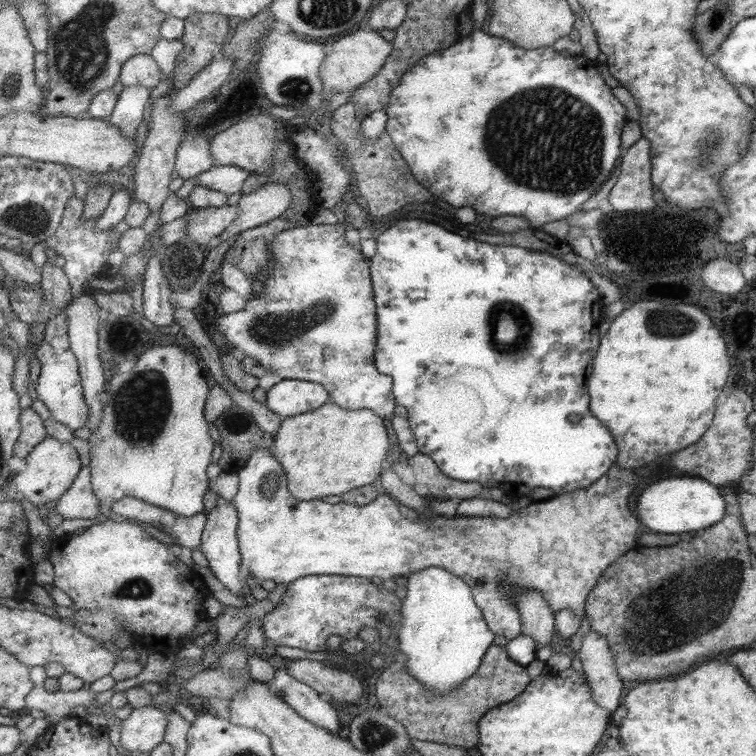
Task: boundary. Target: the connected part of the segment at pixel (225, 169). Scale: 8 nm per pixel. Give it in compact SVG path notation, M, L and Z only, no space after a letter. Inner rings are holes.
M212 166L198 175L196 185L209 187L210 190L222 191L224 194L241 193L250 172L237 166Z

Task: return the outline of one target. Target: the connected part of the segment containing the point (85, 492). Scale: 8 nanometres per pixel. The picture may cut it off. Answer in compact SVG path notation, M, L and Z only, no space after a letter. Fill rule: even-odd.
M89 465L83 466L73 485L57 501L54 510L62 518L67 520L94 519L100 514L101 504L92 491L91 474L92 468Z

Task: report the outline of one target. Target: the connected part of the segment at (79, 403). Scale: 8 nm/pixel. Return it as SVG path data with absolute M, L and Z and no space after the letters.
M68 303L62 310L58 310L58 314L54 314L48 322L46 322L46 328L44 328L44 340L38 344L38 348L36 348L36 352L34 354L36 355L36 358L40 360L41 362L41 372L38 378L38 381L34 384L33 389L37 391L37 399L40 400L43 404L48 407L48 410L51 412L51 418L54 420L58 420L60 423L64 423L64 426L68 426L68 428L71 428L73 431L78 430L78 428L82 428L84 426L84 422L89 421L90 417L90 407L88 400L85 398L84 393L84 385L81 382L81 372L80 372L80 362L77 358L77 356L73 352L73 348L70 346L70 340L69 340L69 328L70 328L70 318L66 318L66 307L68 307Z

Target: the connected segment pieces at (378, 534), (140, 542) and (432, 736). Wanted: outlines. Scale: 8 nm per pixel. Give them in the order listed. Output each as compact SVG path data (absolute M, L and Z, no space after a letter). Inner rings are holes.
M258 447L252 457L246 461L246 465L242 467L237 473L239 476L239 490L234 500L232 500L235 510L238 512L240 519L237 525L237 540L239 541L239 552L241 555L241 567L244 573L250 573L256 582L262 584L264 580L274 580L276 584L284 584L288 586L290 583L306 576L342 576L342 577L364 577L374 578L378 577L384 581L388 578L406 577L409 578L412 574L417 574L419 571L431 568L441 567L443 570L450 571L466 583L475 588L475 597L478 601L478 606L481 607L482 614L485 614L485 621L489 624L489 630L494 632L494 635L502 636L510 641L522 634L521 627L521 613L517 609L516 603L510 595L510 590L520 590L520 588L528 588L528 590L540 590L542 596L549 600L550 607L553 608L555 614L558 610L572 610L579 619L585 614L585 602L589 596L589 592L597 585L598 580L601 580L602 573L605 572L614 562L618 561L625 553L632 551L632 544L638 546L636 536L640 530L638 520L632 516L630 506L628 506L628 498L632 494L632 490L638 484L638 476L634 470L622 470L618 466L614 466L614 470L610 470L610 474L606 474L606 478L602 478L602 482L596 482L594 486L590 485L584 490L576 490L570 494L562 494L562 496L553 496L545 501L528 501L528 504L522 504L519 508L514 508L513 514L509 518L470 518L470 517L446 517L444 515L434 515L431 518L428 516L420 517L418 522L402 517L399 510L399 503L387 494L378 496L373 502L368 505L344 503L327 504L322 500L302 501L296 499L292 492L288 492L286 486L286 471L281 462L274 457L272 452L268 452L268 448Z
M106 520L94 524L84 534L72 536L68 542L60 544L58 554L54 550L50 551L48 560L54 567L54 587L69 594L76 608L116 612L118 622L133 637L137 647L146 648L150 652L172 654L184 642L188 643L190 632L200 620L204 620L204 615L200 614L204 600L204 586L200 582L200 576L194 574L176 556L172 556L168 545L150 538L137 522Z
M490 646L482 658L481 668L448 694L432 694L430 688L418 682L412 674L405 671L406 668L405 657L401 656L377 677L374 688L378 706L400 722L412 739L465 749L476 747L480 741L481 734L478 730L481 718L496 706L513 701L531 681L526 667L514 662L506 647Z

